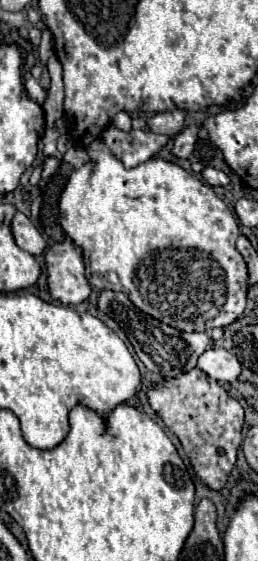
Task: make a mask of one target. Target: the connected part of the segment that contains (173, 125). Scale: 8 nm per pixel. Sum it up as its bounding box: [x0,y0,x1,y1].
[148,110,186,136]

